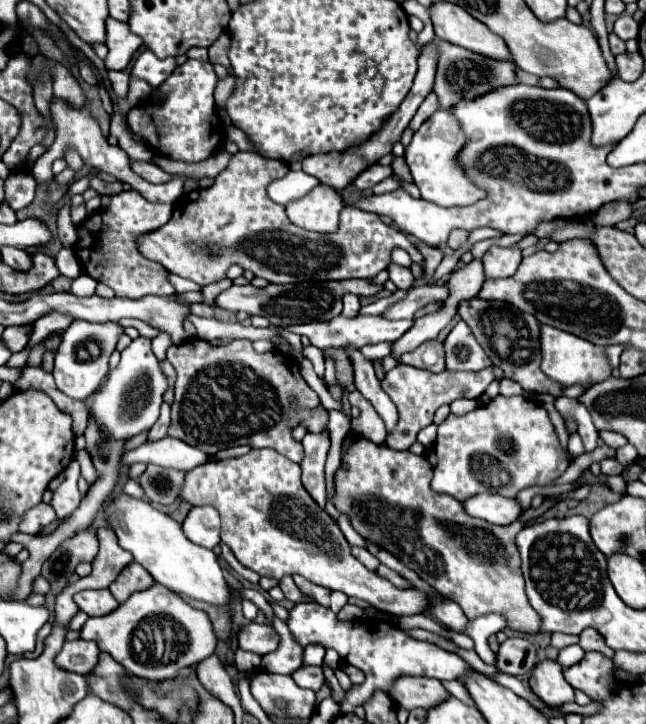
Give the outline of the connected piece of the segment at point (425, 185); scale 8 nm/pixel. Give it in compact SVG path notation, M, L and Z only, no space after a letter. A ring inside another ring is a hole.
M443 108L437 110L427 122L423 122L423 126L413 134L413 140L405 150L405 160L417 188L421 190L423 200L435 202L439 206L469 206L487 196L481 186L475 186L475 182L465 176L459 164L459 150L463 144L463 128L459 126L457 118Z

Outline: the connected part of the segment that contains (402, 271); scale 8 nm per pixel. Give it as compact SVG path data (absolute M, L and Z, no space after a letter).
M389 264L387 270L389 270L391 282L393 282L399 290L409 290L409 288L413 288L415 276L411 274L411 270L407 270L407 268L403 268L403 266L397 266L397 264Z

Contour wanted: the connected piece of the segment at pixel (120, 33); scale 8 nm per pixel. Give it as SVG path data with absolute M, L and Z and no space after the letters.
M107 18L107 48L109 54L103 62L105 70L125 70L133 54L141 48L143 40L129 30L125 22Z

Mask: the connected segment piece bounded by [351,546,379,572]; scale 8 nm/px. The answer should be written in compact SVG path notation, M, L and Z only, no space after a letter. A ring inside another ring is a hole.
M353 546L351 552L353 556L365 566L365 568L369 568L369 570L373 570L373 572L379 568L379 560L377 560L369 550L363 550L363 548Z

